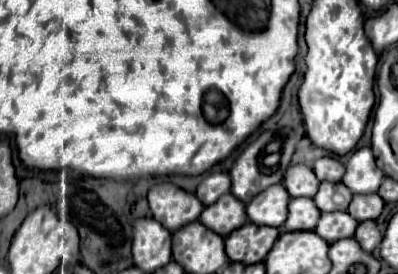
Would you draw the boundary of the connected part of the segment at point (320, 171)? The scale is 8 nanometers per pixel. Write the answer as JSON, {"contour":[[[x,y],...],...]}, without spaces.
{"contour":[[[318,159],[314,163],[314,173],[316,173],[318,181],[338,183],[338,181],[342,181],[344,165],[340,161],[336,161],[336,159]]]}

